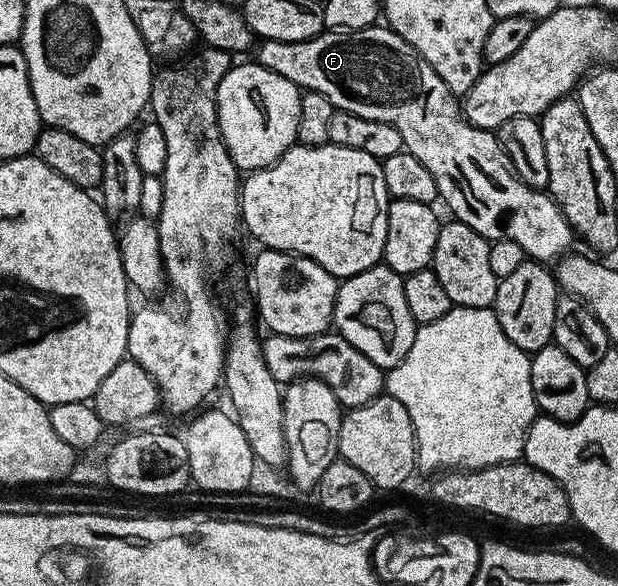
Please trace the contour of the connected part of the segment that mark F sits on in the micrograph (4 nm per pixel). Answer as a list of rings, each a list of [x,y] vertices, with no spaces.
[[[374,26],[364,28],[363,30],[355,30],[354,32],[343,32],[340,30],[326,30],[320,36],[311,38],[310,40],[300,40],[299,42],[279,42],[278,40],[261,40],[256,45],[255,53],[256,63],[262,64],[267,70],[275,70],[275,74],[283,74],[283,78],[287,78],[287,82],[296,84],[298,88],[307,92],[318,92],[323,94],[332,102],[334,109],[350,112],[351,114],[359,114],[359,118],[371,118],[375,122],[387,122],[391,126],[395,126],[395,130],[399,130],[401,142],[404,151],[409,152],[415,158],[419,158],[419,162],[423,162],[423,166],[427,166],[427,170],[431,170],[431,178],[435,178],[435,186],[437,187],[437,195],[450,208],[452,219],[463,222],[467,226],[471,226],[471,230],[475,230],[484,240],[496,242],[496,240],[506,240],[507,243],[517,243],[519,247],[525,251],[524,255],[530,260],[538,262],[556,262],[570,251],[569,248],[575,241],[575,233],[573,227],[567,222],[567,218],[559,210],[559,206],[554,202],[548,191],[532,188],[525,185],[517,176],[516,170],[513,168],[512,160],[505,153],[504,146],[498,137],[494,135],[488,128],[477,128],[468,118],[465,117],[462,105],[459,103],[458,97],[450,92],[448,86],[443,82],[443,78],[439,78],[439,74],[435,74],[435,70],[429,65],[416,50],[402,38],[398,32],[393,31],[388,26]]]

